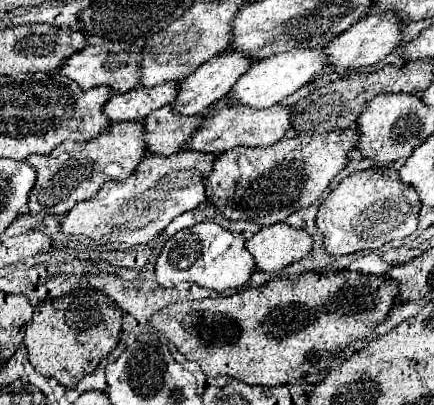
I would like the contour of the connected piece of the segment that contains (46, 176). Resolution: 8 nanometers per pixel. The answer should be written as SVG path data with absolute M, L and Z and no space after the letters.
M120 122L120 124L112 124L110 130L106 130L104 134L98 134L96 138L88 140L88 142L62 142L60 148L56 148L52 154L48 156L32 156L26 162L36 170L36 184L28 196L28 214L38 216L38 214L52 214L52 216L64 216L68 210L72 210L74 204L78 204L84 198L92 198L92 194L96 194L96 190L100 190L100 186L108 180L126 180L128 174L132 174L138 166L138 162L144 156L144 134L140 134L140 124L132 124L132 122Z

